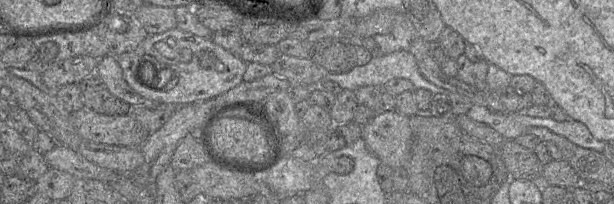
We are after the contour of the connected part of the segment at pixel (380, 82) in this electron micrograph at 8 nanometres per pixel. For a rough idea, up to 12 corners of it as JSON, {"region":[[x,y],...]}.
{"region":[[400,50],[343,74],[324,80],[342,90],[382,87],[394,78],[412,82],[416,89],[446,94],[419,72],[409,50]]}

